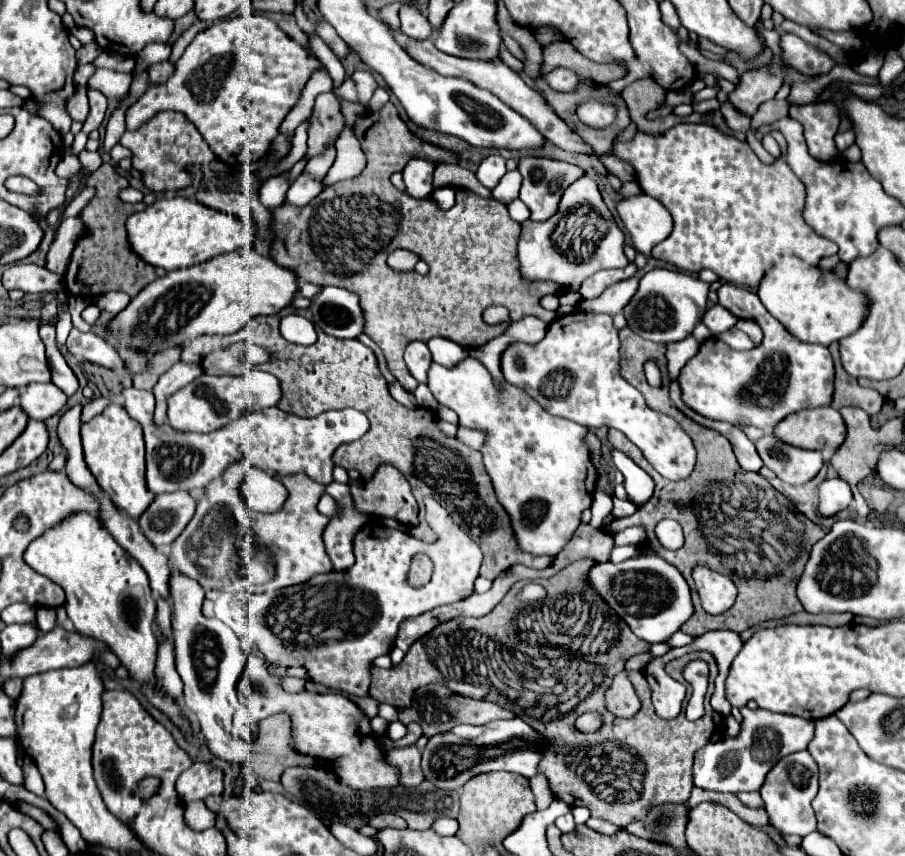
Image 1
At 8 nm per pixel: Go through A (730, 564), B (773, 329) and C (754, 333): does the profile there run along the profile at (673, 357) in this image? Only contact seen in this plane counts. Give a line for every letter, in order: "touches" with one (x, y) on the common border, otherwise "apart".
A: touches (665, 363)
B: touches (688, 360)
C: apart

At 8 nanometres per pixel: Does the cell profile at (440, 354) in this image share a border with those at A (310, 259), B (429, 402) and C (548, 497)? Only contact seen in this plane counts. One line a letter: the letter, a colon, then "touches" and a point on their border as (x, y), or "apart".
A: touches (450, 339)
B: apart
C: touches (454, 366)

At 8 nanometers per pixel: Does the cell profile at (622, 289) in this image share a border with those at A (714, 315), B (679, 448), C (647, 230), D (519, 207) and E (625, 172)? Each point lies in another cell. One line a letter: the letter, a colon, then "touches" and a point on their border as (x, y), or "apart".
A: apart
B: touches (593, 313)
C: apart
D: apart
E: apart

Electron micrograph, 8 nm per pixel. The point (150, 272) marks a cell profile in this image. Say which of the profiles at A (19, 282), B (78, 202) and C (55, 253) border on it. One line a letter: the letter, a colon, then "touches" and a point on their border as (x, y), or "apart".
A: touches (62, 282)
B: touches (88, 200)
C: touches (73, 244)

